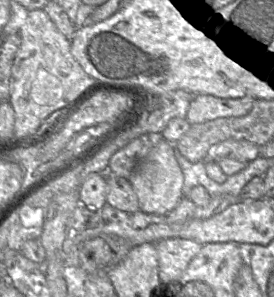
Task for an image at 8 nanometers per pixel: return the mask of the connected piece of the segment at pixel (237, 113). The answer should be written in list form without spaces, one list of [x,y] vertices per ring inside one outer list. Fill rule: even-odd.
[[[206,94],[194,95],[186,120],[193,125],[217,118],[242,117],[251,111],[254,103],[251,98],[222,99]]]

